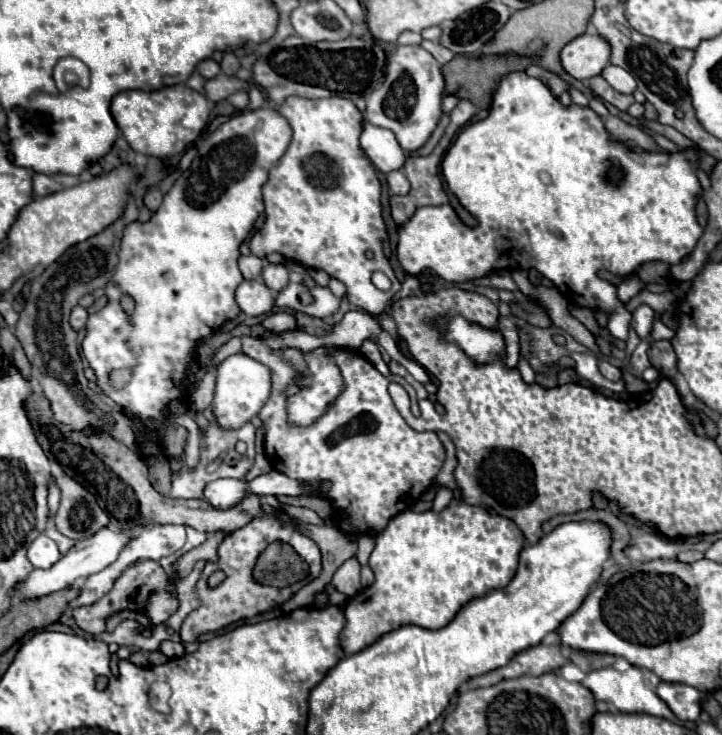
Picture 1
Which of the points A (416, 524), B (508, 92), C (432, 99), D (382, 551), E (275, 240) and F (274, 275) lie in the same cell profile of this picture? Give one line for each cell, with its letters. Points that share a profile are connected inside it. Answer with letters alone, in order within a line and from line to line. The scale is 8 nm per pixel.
A D
B
C
E
F

